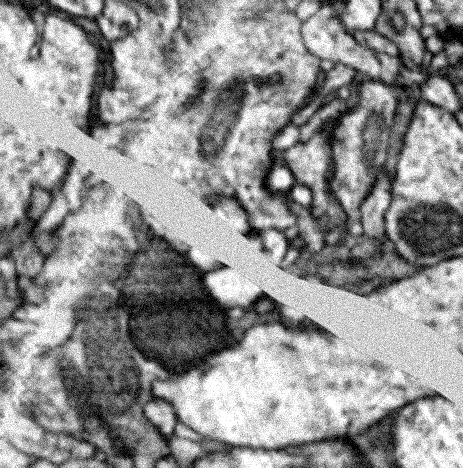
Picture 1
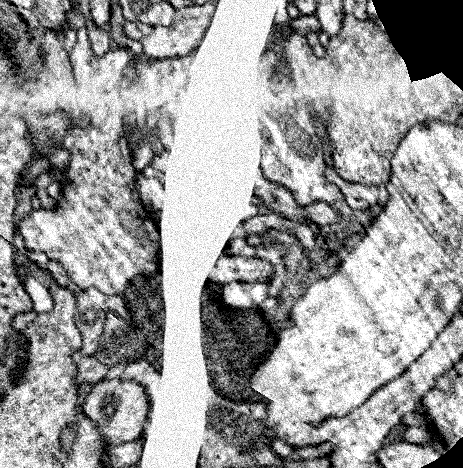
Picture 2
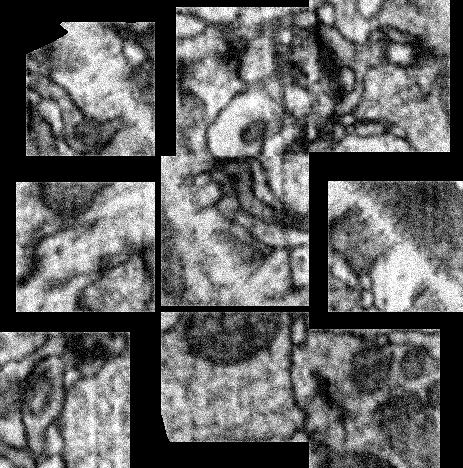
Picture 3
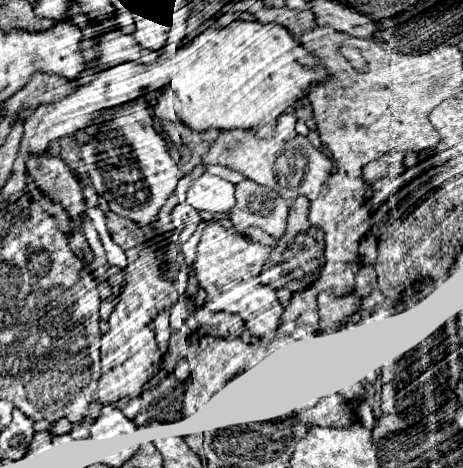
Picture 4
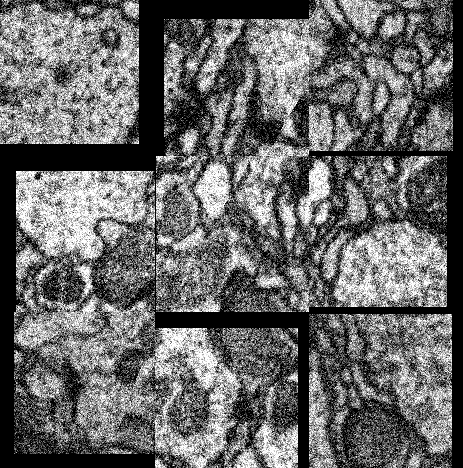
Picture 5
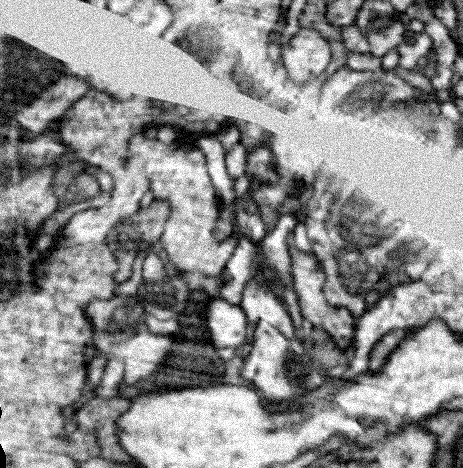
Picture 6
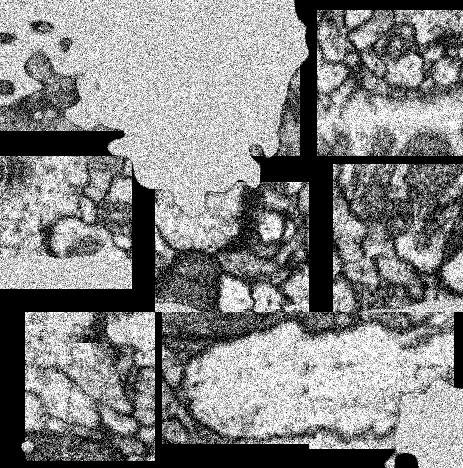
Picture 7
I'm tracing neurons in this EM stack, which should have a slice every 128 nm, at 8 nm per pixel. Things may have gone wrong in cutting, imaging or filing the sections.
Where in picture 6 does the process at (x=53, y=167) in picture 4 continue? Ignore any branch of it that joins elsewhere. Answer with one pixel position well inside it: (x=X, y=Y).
(x=308, y=278)

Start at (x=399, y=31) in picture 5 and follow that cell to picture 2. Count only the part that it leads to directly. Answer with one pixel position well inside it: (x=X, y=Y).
(x=101, y=5)

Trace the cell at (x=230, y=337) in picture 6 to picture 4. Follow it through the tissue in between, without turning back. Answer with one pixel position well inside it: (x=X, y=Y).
(x=208, y=193)

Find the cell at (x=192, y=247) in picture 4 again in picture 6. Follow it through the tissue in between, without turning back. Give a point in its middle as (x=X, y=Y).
(x=243, y=224)

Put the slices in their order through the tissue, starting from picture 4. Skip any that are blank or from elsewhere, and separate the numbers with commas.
4, 6, 7, 2, 1, 3, 5

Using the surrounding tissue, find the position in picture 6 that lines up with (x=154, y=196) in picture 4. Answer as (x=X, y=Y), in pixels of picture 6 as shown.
(x=266, y=350)

